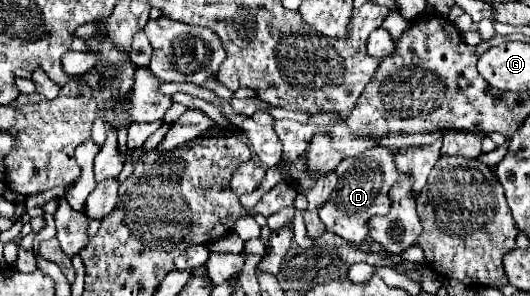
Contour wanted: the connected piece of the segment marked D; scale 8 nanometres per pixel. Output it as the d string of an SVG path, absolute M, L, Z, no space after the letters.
M371 148L367 150L367 154L345 158L335 172L339 176L337 188L333 196L319 208L319 218L325 224L327 232L333 232L347 242L359 244L369 236L367 222L373 216L389 214L391 200L387 198L387 194L389 188L395 184L395 178L399 176L399 170L395 166L395 156L389 148Z

